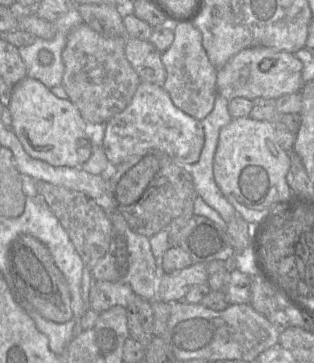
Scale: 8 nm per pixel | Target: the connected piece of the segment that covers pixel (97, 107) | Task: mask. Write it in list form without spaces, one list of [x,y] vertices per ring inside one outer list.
[[[84,22],[67,35],[62,52],[64,73],[61,86],[86,123],[104,125],[128,106],[141,83],[141,78],[126,58],[126,38],[105,37]]]

